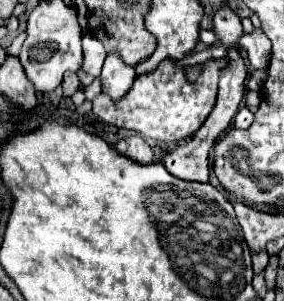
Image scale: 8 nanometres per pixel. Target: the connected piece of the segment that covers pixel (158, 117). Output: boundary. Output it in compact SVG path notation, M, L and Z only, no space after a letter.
M223 58L209 60L199 76L199 82L189 84L181 64L163 60L153 72L137 76L133 86L129 88L127 96L119 98L119 100L113 100L105 92L95 96L93 114L107 124L113 124L113 126L125 128L125 130L133 130L147 140L149 138L157 140L157 142L187 140L199 130L199 126L205 122L205 118L209 116L209 112L215 106L217 80L219 80L221 68L223 68Z

